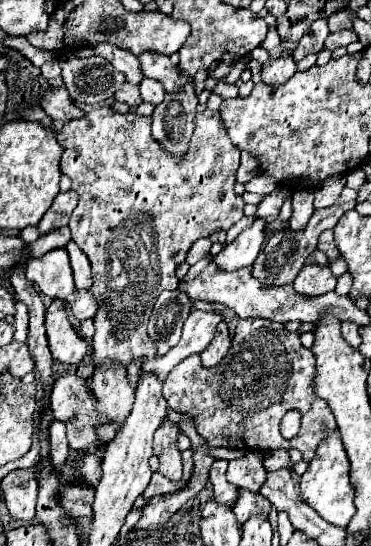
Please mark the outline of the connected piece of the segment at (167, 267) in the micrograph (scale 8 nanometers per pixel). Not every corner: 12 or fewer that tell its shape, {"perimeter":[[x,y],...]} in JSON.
{"perimeter":[[199,112],[55,134],[93,266],[93,364],[155,358],[147,322],[197,238],[229,230],[241,152]]}

